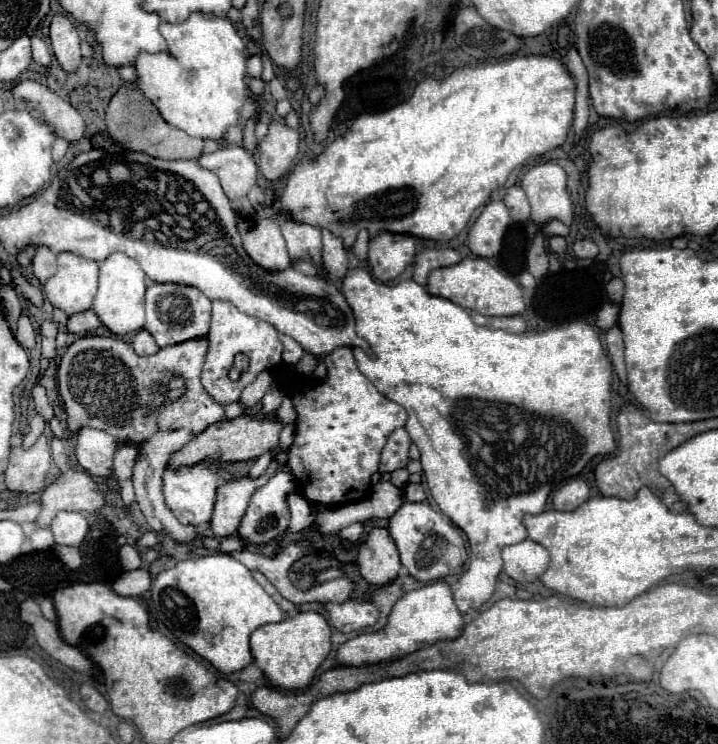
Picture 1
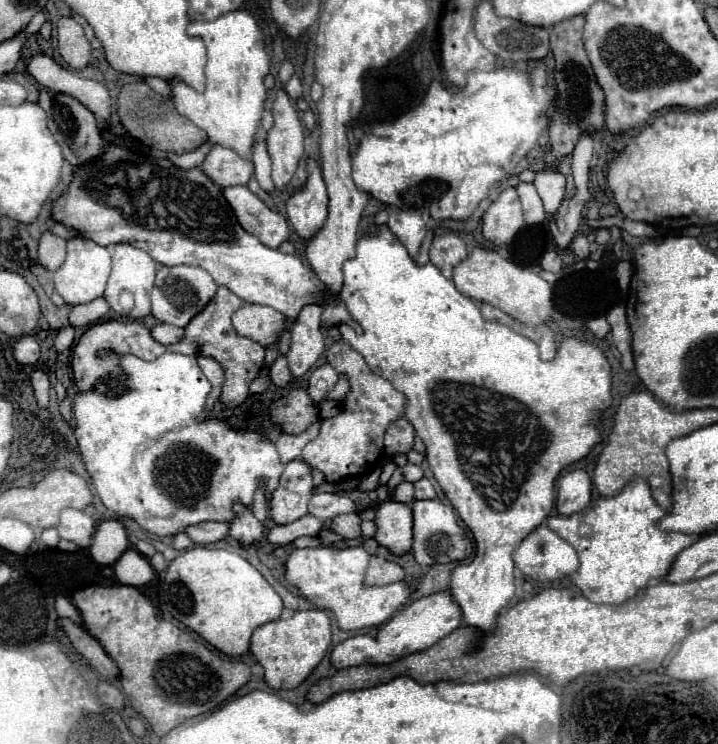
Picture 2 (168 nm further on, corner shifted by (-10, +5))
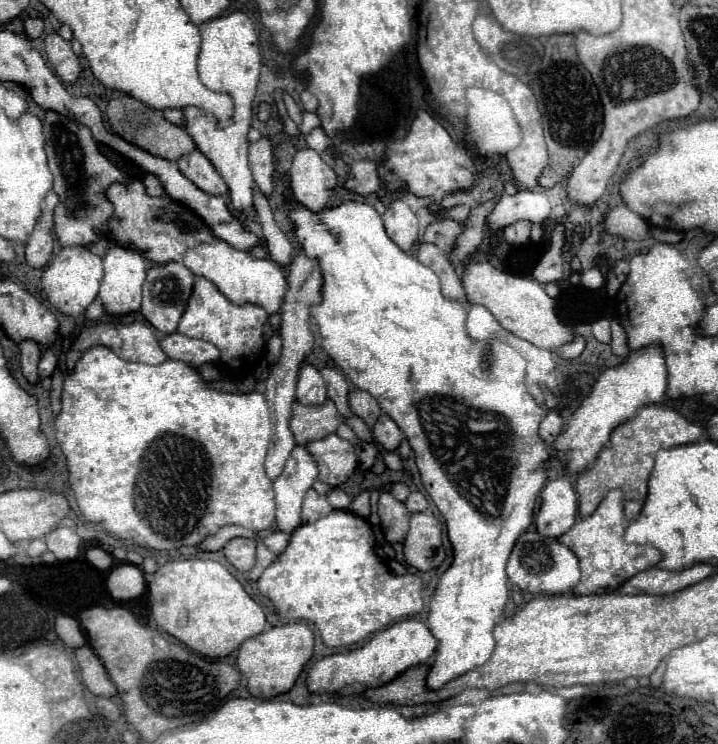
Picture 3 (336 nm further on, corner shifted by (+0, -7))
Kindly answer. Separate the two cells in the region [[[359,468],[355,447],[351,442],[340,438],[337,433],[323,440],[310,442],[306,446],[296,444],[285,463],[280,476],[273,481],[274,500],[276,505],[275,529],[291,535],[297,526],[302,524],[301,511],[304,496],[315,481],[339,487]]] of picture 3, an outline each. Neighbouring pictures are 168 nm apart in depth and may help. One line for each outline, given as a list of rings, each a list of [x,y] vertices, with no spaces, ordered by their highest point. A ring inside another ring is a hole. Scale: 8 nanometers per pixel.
[[[337,433],[307,444],[318,464],[318,481],[339,487],[359,468],[355,447]]]
[[[299,445],[293,448],[290,456],[285,463],[285,467],[280,476],[273,481],[274,500],[276,505],[276,523],[275,529],[291,535],[297,526],[302,524],[301,511],[304,496],[309,488],[313,487],[313,483],[318,481],[318,464],[312,453],[309,453],[307,445]]]

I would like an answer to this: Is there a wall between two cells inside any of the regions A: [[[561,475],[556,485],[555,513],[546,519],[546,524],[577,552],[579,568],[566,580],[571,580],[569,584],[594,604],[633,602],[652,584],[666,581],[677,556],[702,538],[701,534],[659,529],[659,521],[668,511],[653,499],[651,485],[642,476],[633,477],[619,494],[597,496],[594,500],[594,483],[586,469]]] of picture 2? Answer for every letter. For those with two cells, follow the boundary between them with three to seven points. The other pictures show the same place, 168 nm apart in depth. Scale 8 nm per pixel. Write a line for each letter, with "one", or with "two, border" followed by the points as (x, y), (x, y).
A: two, border (593, 499), (585, 509), (575, 513), (569, 515), (555, 513)

